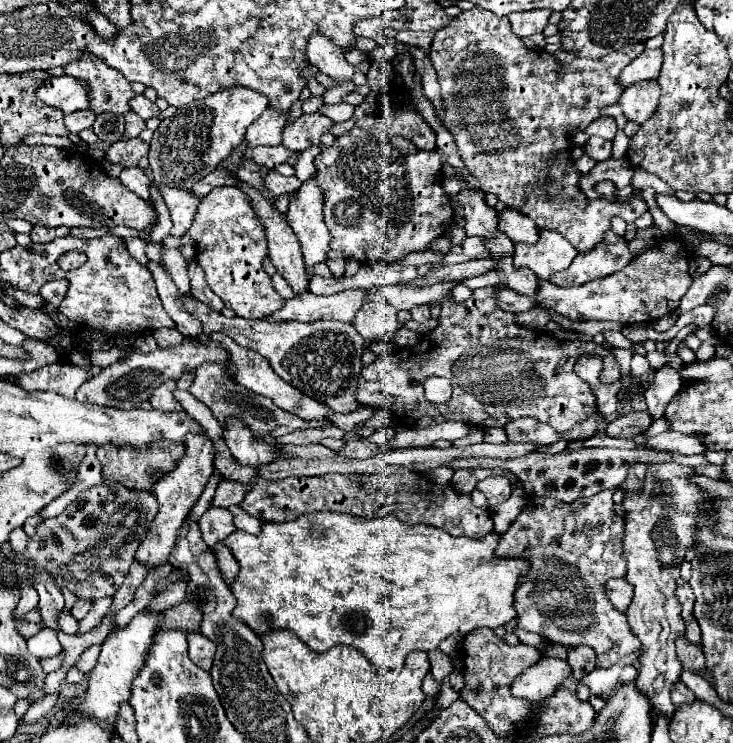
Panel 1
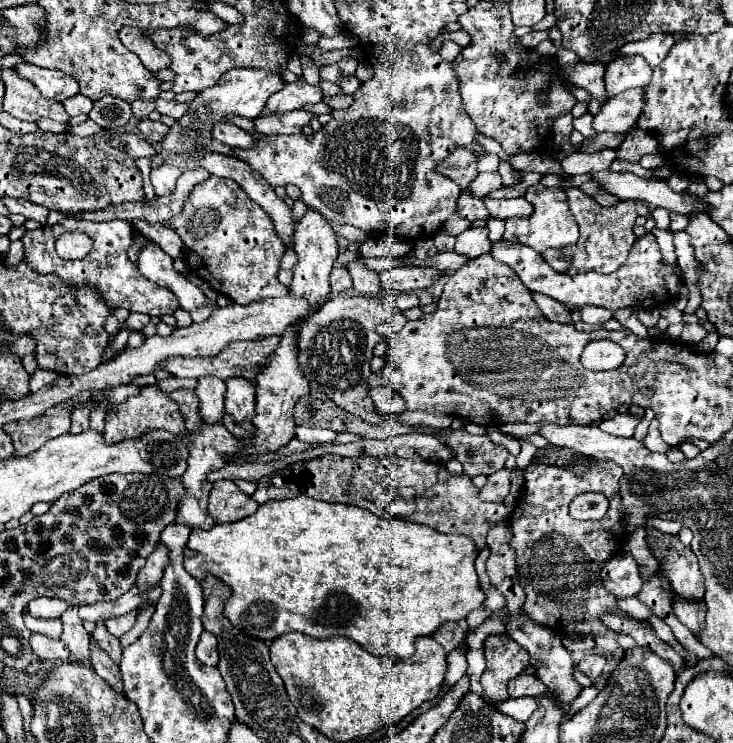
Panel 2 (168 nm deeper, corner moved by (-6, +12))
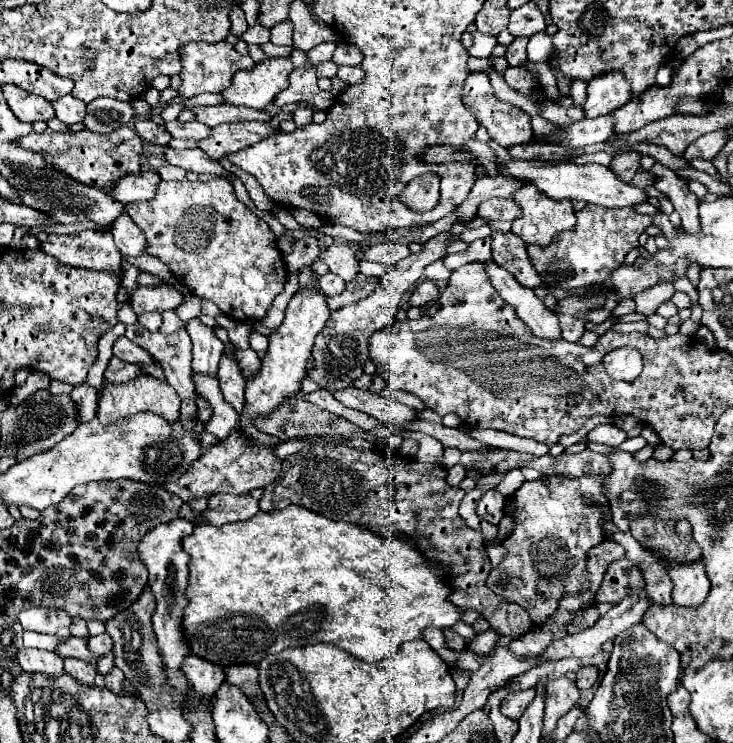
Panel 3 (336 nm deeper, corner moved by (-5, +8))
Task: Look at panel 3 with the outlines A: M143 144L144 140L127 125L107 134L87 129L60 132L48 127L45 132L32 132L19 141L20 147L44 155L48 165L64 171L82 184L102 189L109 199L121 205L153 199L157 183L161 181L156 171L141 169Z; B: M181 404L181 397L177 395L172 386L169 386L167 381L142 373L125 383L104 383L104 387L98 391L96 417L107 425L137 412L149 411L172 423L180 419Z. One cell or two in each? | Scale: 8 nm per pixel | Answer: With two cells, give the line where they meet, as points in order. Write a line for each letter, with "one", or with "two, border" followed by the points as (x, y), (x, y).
A: two, border (142, 171), (127, 172), (111, 183), (106, 188), (106, 191)
B: one

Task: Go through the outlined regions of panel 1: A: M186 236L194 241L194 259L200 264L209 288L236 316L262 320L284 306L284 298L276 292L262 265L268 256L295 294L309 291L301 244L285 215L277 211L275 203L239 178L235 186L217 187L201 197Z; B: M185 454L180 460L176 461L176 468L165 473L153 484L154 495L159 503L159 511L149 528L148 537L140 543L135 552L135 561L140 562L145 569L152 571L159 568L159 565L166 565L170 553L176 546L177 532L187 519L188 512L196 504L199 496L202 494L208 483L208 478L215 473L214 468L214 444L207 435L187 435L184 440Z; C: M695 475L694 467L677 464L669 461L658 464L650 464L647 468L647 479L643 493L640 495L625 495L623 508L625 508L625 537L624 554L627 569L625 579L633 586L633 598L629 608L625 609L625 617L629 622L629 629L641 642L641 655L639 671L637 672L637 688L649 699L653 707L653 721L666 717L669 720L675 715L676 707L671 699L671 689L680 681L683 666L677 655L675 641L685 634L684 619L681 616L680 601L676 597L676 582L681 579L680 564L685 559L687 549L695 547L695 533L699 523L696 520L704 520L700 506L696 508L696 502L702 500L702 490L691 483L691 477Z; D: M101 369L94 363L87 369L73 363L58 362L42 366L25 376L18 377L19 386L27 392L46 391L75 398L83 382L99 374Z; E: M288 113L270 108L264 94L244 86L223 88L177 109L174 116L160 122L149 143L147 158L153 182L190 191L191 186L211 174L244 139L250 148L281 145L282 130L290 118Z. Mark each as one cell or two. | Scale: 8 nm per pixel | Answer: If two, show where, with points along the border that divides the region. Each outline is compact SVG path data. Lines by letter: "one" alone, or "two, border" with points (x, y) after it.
A: two, border (235, 186), (245, 193), (255, 215), (264, 228), (269, 255)
B: one
C: one
D: one
E: two, border (268, 106), (246, 128), (244, 132), (245, 138)

